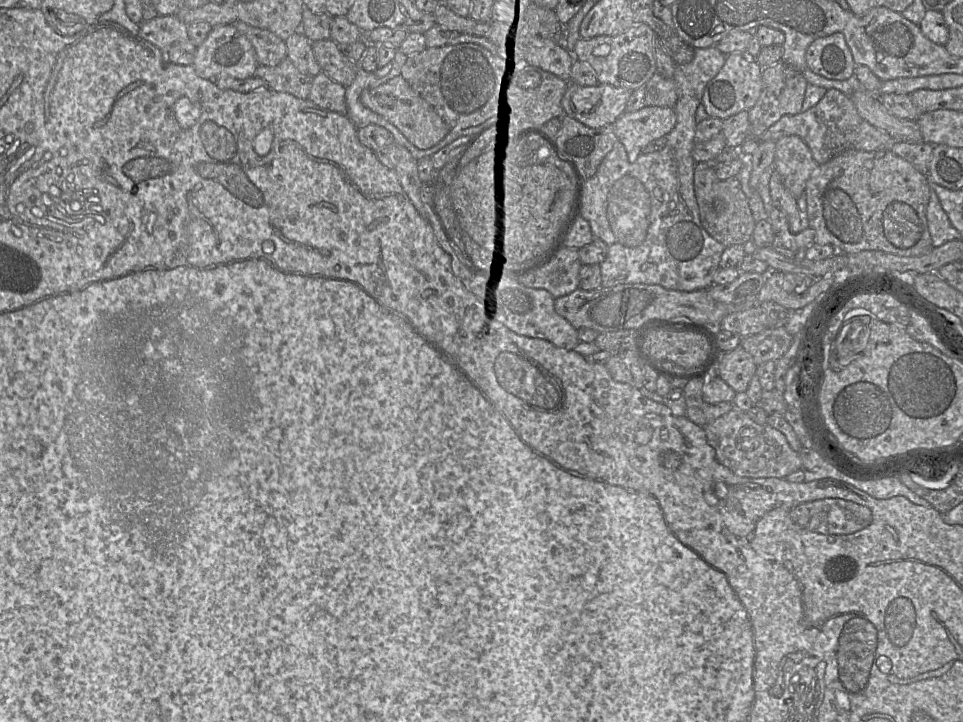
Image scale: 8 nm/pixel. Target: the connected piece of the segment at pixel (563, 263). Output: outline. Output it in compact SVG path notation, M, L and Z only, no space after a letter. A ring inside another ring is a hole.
M563 248L548 265L521 275L521 282L532 288L545 289L555 299L569 295L579 288L582 263L578 250Z

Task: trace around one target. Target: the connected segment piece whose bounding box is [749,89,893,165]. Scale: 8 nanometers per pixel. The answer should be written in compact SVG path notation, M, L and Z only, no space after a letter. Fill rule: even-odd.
M836 89L827 90L825 96L811 109L796 115L784 115L761 136L749 138L764 142L791 135L799 136L806 142L819 165L847 150L874 151L889 148L893 142L888 133L872 126L859 115L849 96Z

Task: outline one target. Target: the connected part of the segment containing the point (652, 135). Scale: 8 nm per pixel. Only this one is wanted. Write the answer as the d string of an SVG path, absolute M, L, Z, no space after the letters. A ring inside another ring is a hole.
M647 106L624 112L613 124L615 135L634 162L652 141L668 135L677 123L673 107Z

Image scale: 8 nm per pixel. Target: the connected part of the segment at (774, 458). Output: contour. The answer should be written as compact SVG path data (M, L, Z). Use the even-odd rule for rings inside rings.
M733 408L704 428L707 442L716 452L717 460L735 475L748 478L785 478L802 469L802 461L786 437L768 424L754 422L745 411Z

